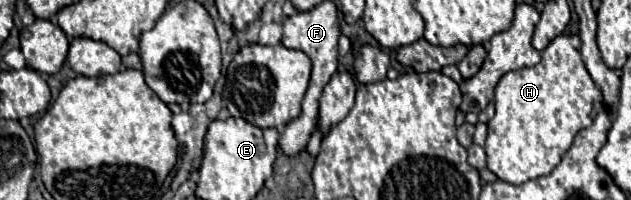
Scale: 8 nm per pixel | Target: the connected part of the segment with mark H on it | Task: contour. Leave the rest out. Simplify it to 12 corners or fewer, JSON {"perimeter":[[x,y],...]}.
{"perimeter":[[577,35],[507,72],[487,168],[549,174],[603,108]]}

